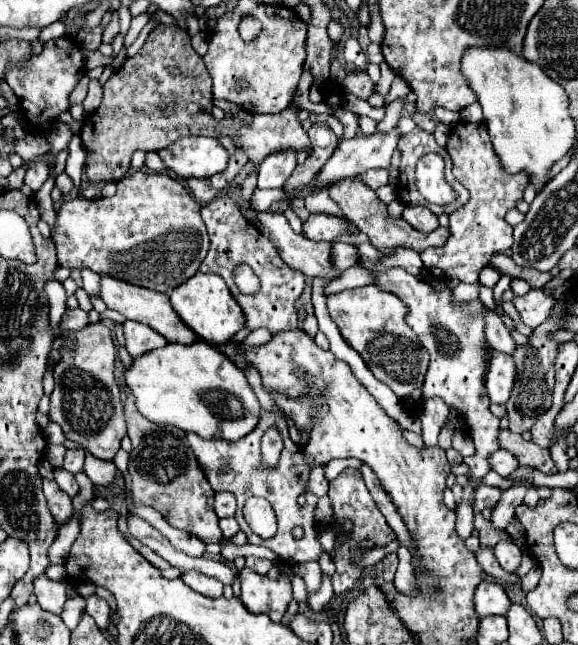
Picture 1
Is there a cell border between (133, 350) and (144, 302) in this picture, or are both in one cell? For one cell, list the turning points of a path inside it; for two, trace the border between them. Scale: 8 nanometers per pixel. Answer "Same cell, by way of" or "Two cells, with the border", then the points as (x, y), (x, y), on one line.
Two cells, with the border (127, 319), (146, 324), (146, 326), (155, 330), (158, 334), (165, 336), (169, 343)

